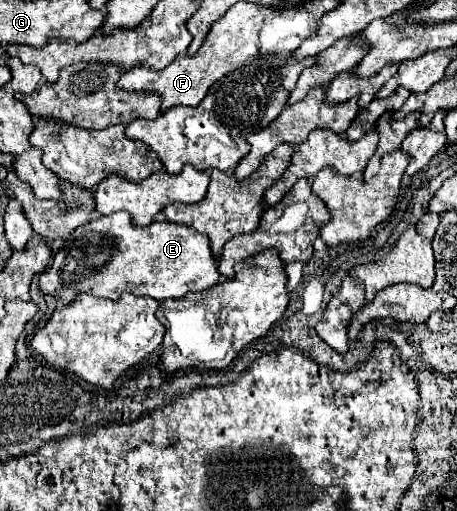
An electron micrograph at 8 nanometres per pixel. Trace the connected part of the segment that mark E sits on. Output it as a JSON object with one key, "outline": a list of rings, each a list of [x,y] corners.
{"outline":[[[124,211],[108,217],[98,217],[74,229],[62,243],[62,247],[54,253],[52,265],[38,279],[42,293],[54,297],[62,305],[70,305],[80,293],[90,293],[112,301],[118,301],[122,293],[146,295],[158,301],[164,301],[168,297],[180,299],[190,291],[202,291],[216,285],[218,281],[220,273],[216,269],[214,257],[210,255],[210,243],[202,233],[194,231],[192,227],[174,225],[168,221],[154,221],[148,227],[134,227],[130,215],[126,215]]]}

